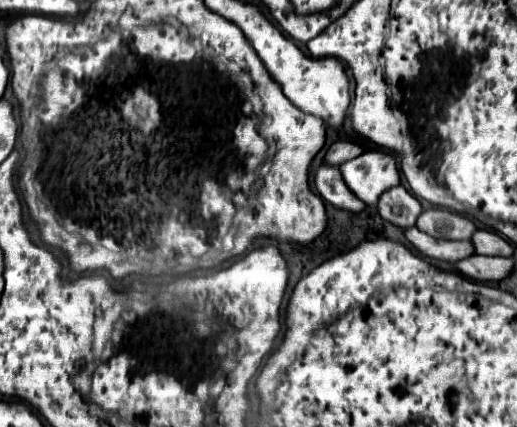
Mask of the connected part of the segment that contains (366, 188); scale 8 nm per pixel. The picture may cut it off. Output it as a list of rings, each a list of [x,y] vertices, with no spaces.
[[[368,151],[368,153],[360,155],[358,159],[342,163],[340,171],[342,171],[342,177],[348,183],[348,187],[368,205],[376,205],[384,191],[400,185],[396,161],[394,161],[394,157],[390,153],[384,153],[384,151]]]

